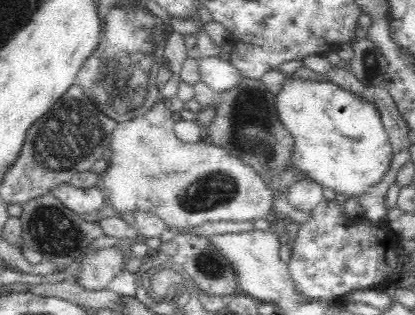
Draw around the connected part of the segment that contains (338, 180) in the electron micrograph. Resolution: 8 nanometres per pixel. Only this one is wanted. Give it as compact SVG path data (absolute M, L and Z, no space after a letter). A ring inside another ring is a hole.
M296 73L286 75L279 92L275 94L275 109L281 123L293 138L291 163L299 168L306 177L318 181L336 193L352 196L367 191L389 167L391 144L388 131L382 122L379 106L371 100L329 81L303 79Z

